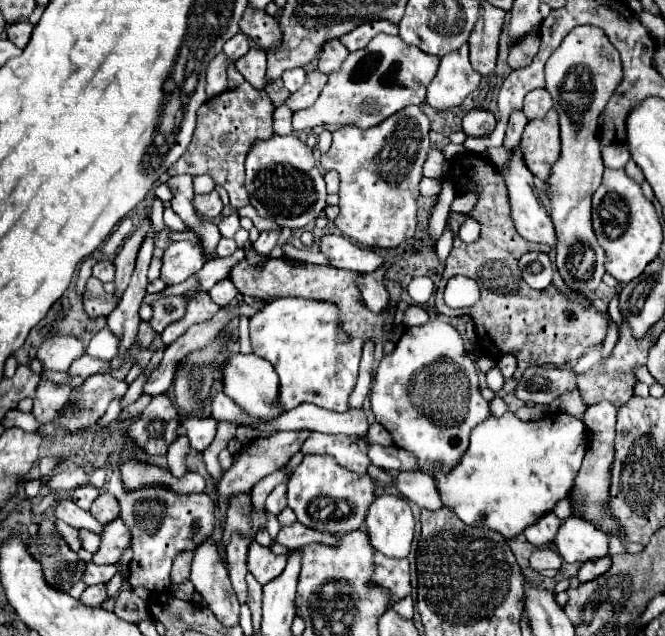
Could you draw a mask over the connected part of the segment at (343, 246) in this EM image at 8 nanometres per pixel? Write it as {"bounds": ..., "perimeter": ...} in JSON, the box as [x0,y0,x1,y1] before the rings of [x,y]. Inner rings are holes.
{"bounds":[319,234,385,272],"perimeter":[[[327,234],[319,240],[321,252],[331,260],[335,268],[345,268],[353,272],[375,272],[385,264],[385,256],[377,254],[371,248],[361,248],[351,240],[335,234]]]}

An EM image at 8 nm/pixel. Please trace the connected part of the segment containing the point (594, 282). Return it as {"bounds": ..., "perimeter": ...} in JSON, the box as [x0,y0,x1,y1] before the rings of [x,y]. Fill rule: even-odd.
{"bounds":[545,26,623,290],"perimeter":[[[597,26],[571,30],[561,46],[549,56],[545,66],[547,90],[559,114],[561,154],[551,166],[545,194],[551,202],[551,220],[557,234],[557,270],[571,290],[597,290],[605,274],[605,252],[599,246],[592,226],[591,201],[601,184],[603,160],[597,134],[597,120],[607,106],[615,86],[623,80],[619,52]]]}

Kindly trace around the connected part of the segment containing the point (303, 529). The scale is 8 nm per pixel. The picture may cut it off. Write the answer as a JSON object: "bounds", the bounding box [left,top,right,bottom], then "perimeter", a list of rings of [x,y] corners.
{"bounds":[275,522,339,550],"perimeter":[[[295,522],[293,526],[287,526],[287,528],[281,528],[275,542],[295,550],[299,546],[305,546],[305,544],[311,544],[311,542],[319,542],[319,544],[329,544],[329,546],[337,546],[339,540],[327,532],[317,532],[317,530],[311,530],[299,522]]]}

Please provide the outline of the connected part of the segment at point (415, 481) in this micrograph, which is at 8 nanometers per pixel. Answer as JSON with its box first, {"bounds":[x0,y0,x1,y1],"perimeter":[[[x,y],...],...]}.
{"bounds":[395,472,441,510],"perimeter":[[[401,472],[395,478],[395,488],[401,492],[401,496],[415,502],[419,508],[427,510],[439,510],[441,498],[435,488],[435,482],[427,474],[413,474],[413,472]]]}

